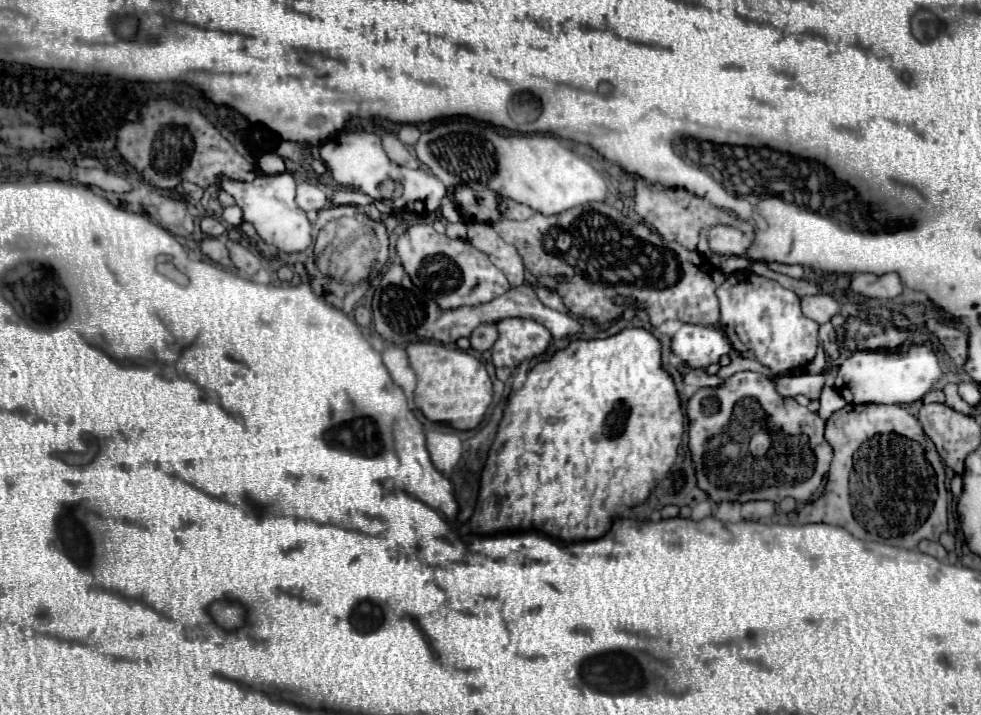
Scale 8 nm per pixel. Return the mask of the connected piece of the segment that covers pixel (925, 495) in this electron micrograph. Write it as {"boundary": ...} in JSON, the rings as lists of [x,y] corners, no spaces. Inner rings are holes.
{"boundary":[[[846,405],[828,419],[826,441],[834,449],[834,461],[828,471],[828,485],[818,501],[804,505],[804,509],[798,513],[798,523],[838,525],[848,529],[858,539],[878,541],[904,549],[916,549],[920,539],[938,541],[940,533],[944,533],[948,527],[948,491],[944,483],[946,471],[936,453],[936,447],[926,439],[926,433],[914,415],[910,415],[900,405]],[[928,449],[934,449],[934,463],[926,455]]]}

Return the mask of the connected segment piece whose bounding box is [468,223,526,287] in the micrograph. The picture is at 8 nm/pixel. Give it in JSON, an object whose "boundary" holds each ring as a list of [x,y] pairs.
{"boundary":[[[468,223],[468,241],[484,251],[492,263],[504,271],[504,275],[508,277],[512,287],[518,287],[524,283],[524,261],[522,255],[518,253],[518,249],[510,243],[506,243],[494,229],[492,225],[480,225],[480,223]]]}

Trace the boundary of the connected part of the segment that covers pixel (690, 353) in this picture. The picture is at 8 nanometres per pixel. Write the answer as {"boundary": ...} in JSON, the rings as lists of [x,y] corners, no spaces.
{"boundary":[[[684,323],[672,337],[672,353],[686,361],[692,369],[706,369],[718,363],[722,355],[730,353],[732,345],[724,335],[722,327],[704,327]]]}

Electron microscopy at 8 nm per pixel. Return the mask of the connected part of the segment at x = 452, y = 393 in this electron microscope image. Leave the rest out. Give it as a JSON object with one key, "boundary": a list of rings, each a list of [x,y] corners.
{"boundary":[[[418,341],[408,345],[410,365],[418,375],[418,387],[414,391],[416,407],[430,421],[444,421],[462,427],[454,429],[474,429],[482,421],[488,405],[492,403],[492,381],[486,373],[482,361],[462,349],[450,349],[442,343]]]}

